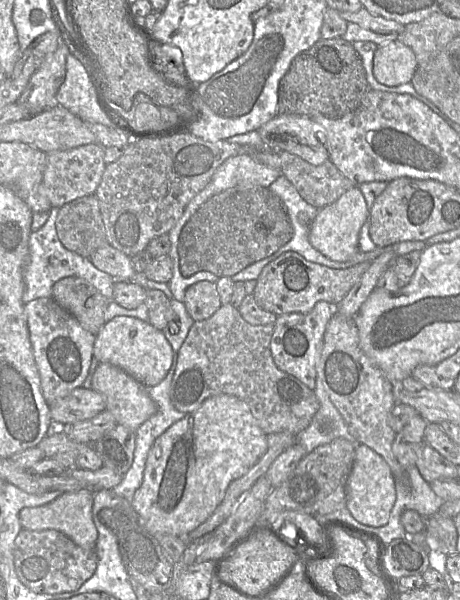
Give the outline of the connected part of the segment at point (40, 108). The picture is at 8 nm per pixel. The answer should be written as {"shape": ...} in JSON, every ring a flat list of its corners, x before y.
{"shape":[[63,42,52,54,47,55,31,77,17,104,26,108,30,116,37,115,56,104,56,96,66,76,66,58,69,47]]}

